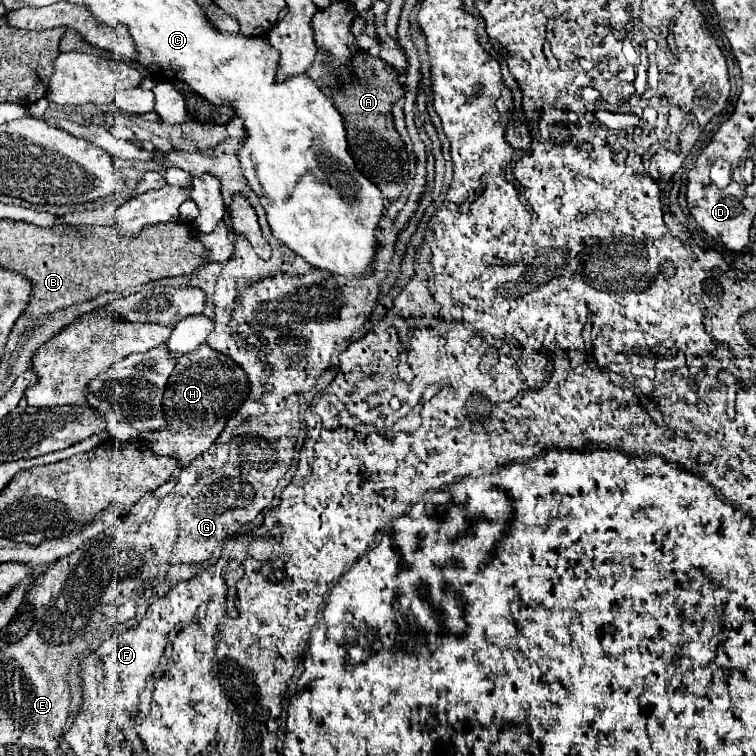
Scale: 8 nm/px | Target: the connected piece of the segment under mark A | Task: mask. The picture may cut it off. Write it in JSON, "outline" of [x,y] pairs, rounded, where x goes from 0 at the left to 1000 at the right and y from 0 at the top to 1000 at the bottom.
{"outline":[[[470,67],[464,75],[464,89],[467,104],[456,110],[456,123],[446,123],[440,139],[456,160],[462,202],[470,218],[491,242],[504,250],[515,266],[522,266],[536,250],[538,200],[520,168],[517,139],[525,136],[536,120],[528,110],[528,99],[522,99],[520,89],[512,86],[504,75],[493,75],[485,67]]]}

